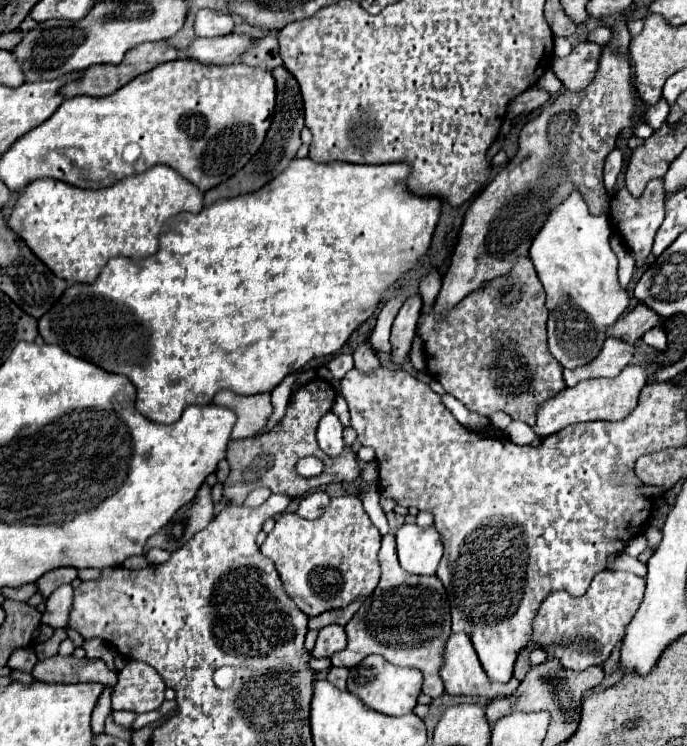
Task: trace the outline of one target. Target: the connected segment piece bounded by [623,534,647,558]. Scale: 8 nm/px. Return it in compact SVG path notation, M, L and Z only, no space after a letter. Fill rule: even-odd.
M639 534L639 536L631 538L631 542L627 542L627 546L625 546L623 552L627 552L629 556L635 556L637 558L645 548L647 548L647 540L645 540L643 534Z

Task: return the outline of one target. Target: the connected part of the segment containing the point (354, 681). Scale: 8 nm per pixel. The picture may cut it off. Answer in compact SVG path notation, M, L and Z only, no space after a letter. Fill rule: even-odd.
M367 656L359 666L349 670L347 690L357 694L369 708L389 714L389 716L403 716L411 712L417 704L417 696L421 694L423 674L417 668L401 668L387 662L383 656Z

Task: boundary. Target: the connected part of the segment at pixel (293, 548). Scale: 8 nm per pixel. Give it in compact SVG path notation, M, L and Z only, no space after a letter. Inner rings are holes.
M341 496L341 498L333 498L329 506L323 510L321 518L317 520L307 520L299 514L283 512L277 518L275 528L267 534L265 542L261 544L261 552L275 562L287 596L307 616L319 616L327 610L345 608L351 600L359 596L367 596L375 590L381 576L379 560L377 560L379 544L381 544L381 534L369 520L367 512L363 510L363 502L357 496Z

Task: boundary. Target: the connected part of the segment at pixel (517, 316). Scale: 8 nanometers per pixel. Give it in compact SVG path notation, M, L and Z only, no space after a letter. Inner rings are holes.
M519 256L519 258L515 260L511 272L507 272L507 274L503 274L503 276L497 276L497 278L485 282L479 290L473 290L471 294L467 294L467 296L461 300L461 304L457 304L455 308L451 308L451 312L447 312L447 316L445 316L443 320L437 320L437 318L435 318L433 308L425 315L421 314L418 320L416 334L423 340L425 358L427 358L427 370L431 372L431 376L433 376L435 380L439 380L441 386L445 388L445 392L453 394L467 410L477 412L477 414L481 414L481 416L491 416L491 414L495 414L495 412L507 412L513 420L521 420L521 422L525 422L527 426L535 426L535 422L537 422L537 408L539 408L545 400L557 396L557 394L565 388L565 380L563 380L563 376L561 376L563 366L553 360L553 356L551 356L551 352L549 352L549 348L547 348L547 316L549 316L549 312L547 312L547 306L545 306L545 292L543 292L543 286L541 286L541 282L539 282L539 278L537 278L537 272L535 272L535 268L533 268L533 264L531 264L531 260L529 260L527 256ZM513 288L519 288L519 300L517 300L517 302L511 302L511 304L505 304L503 298L505 298Z

